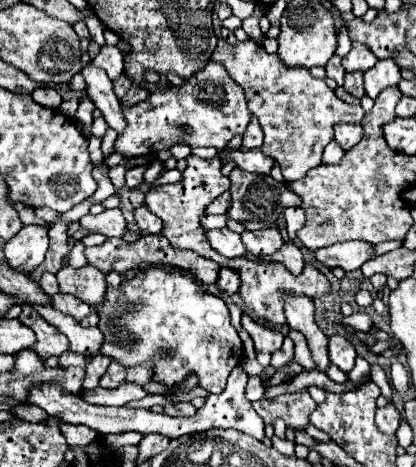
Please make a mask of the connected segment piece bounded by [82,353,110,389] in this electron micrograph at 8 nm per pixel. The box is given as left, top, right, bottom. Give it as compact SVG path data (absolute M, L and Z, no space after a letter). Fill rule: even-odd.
M96 353L96 357L86 365L86 377L84 377L84 389L94 389L98 387L98 381L102 377L102 373L108 369L110 365L110 359L108 357L102 357L100 353Z

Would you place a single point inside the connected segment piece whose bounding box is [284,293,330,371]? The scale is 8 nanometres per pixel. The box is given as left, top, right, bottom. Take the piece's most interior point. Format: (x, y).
(299, 310)

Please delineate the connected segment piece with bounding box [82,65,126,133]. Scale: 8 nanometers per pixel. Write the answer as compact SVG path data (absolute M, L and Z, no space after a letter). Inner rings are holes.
M94 65L84 67L84 69L82 69L82 75L84 75L86 83L88 83L86 93L88 93L90 99L96 103L96 107L102 111L106 123L108 123L116 133L124 131L124 125L126 125L124 113L122 113L122 107L120 107L118 97L116 97L114 91L112 91L112 81L108 79L108 75L106 75L102 69L94 67Z

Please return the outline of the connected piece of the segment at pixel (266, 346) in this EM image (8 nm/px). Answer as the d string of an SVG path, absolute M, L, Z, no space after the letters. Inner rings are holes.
M242 315L242 327L250 333L250 337L254 339L254 347L256 351L264 351L264 353L274 353L282 347L282 341L284 341L284 335L282 331L278 329L272 329L272 327L266 327L266 325L260 325L256 323L250 315Z

